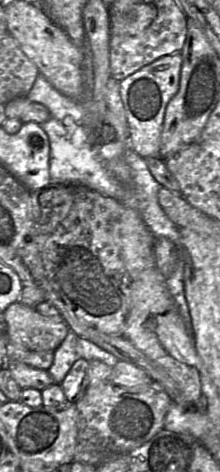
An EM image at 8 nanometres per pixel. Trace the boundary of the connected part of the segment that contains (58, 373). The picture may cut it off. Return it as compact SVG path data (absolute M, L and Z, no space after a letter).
M70 330L54 350L53 363L48 370L54 384L60 384L63 381L73 363L79 358L87 361L99 360L110 367L119 361L113 354Z

